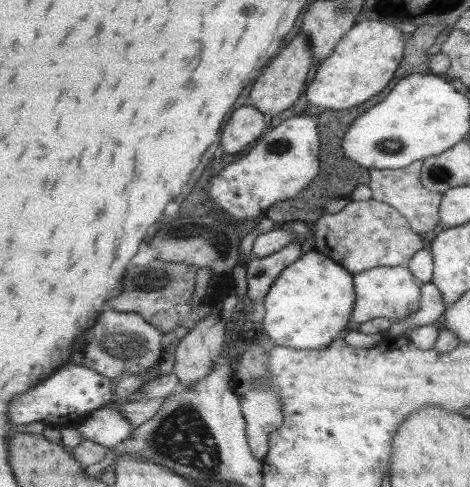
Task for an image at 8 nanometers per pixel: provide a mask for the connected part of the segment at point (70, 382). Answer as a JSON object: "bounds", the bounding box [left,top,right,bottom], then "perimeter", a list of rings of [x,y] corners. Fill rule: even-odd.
{"bounds":[9,363,114,427],"perimeter":[[[66,363],[65,366],[57,369],[57,372],[51,377],[11,401],[9,407],[10,424],[14,426],[43,422],[46,425],[57,427],[77,426],[94,410],[113,405],[114,386],[114,380],[103,374],[97,374],[88,366]]]}

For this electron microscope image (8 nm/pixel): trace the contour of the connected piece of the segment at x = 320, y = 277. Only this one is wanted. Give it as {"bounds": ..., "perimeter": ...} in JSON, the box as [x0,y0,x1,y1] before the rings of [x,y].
{"bounds":[262,249,353,350],"perimeter":[[[309,249],[291,262],[265,293],[262,330],[277,346],[309,350],[339,338],[353,309],[352,276],[327,256]]]}

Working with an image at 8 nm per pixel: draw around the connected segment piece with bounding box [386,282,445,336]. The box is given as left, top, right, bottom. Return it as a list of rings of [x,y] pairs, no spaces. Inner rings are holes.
[[[430,282],[419,284],[419,298],[417,298],[417,309],[411,315],[407,315],[401,321],[390,323],[386,335],[398,336],[405,330],[413,327],[433,324],[444,312],[442,294],[437,287]]]

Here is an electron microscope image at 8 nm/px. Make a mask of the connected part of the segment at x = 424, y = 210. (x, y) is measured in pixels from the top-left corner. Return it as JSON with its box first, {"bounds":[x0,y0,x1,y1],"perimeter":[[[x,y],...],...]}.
{"bounds":[367,161,441,235],"perimeter":[[[415,161],[400,169],[367,169],[367,184],[372,192],[371,198],[392,206],[418,235],[433,230],[439,224],[438,204],[441,200],[441,193],[429,192],[421,186],[419,180],[421,165],[422,161]]]}

